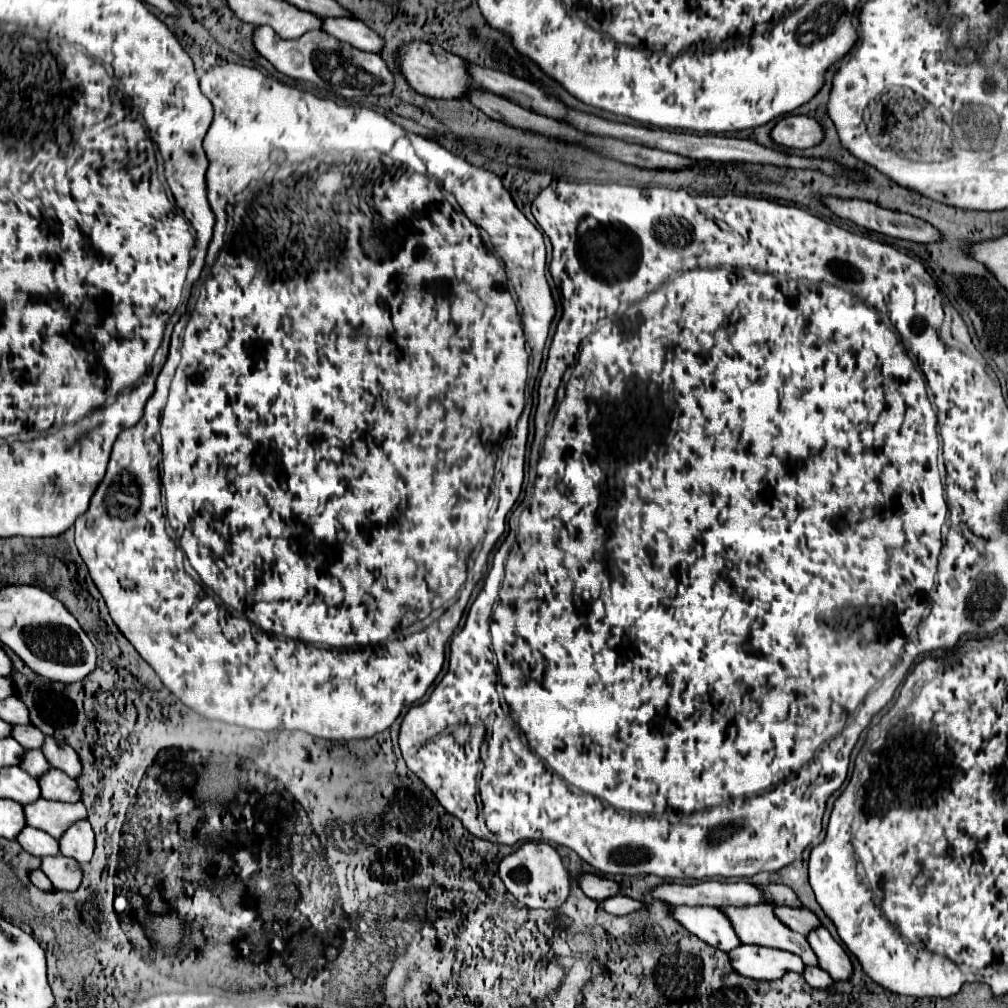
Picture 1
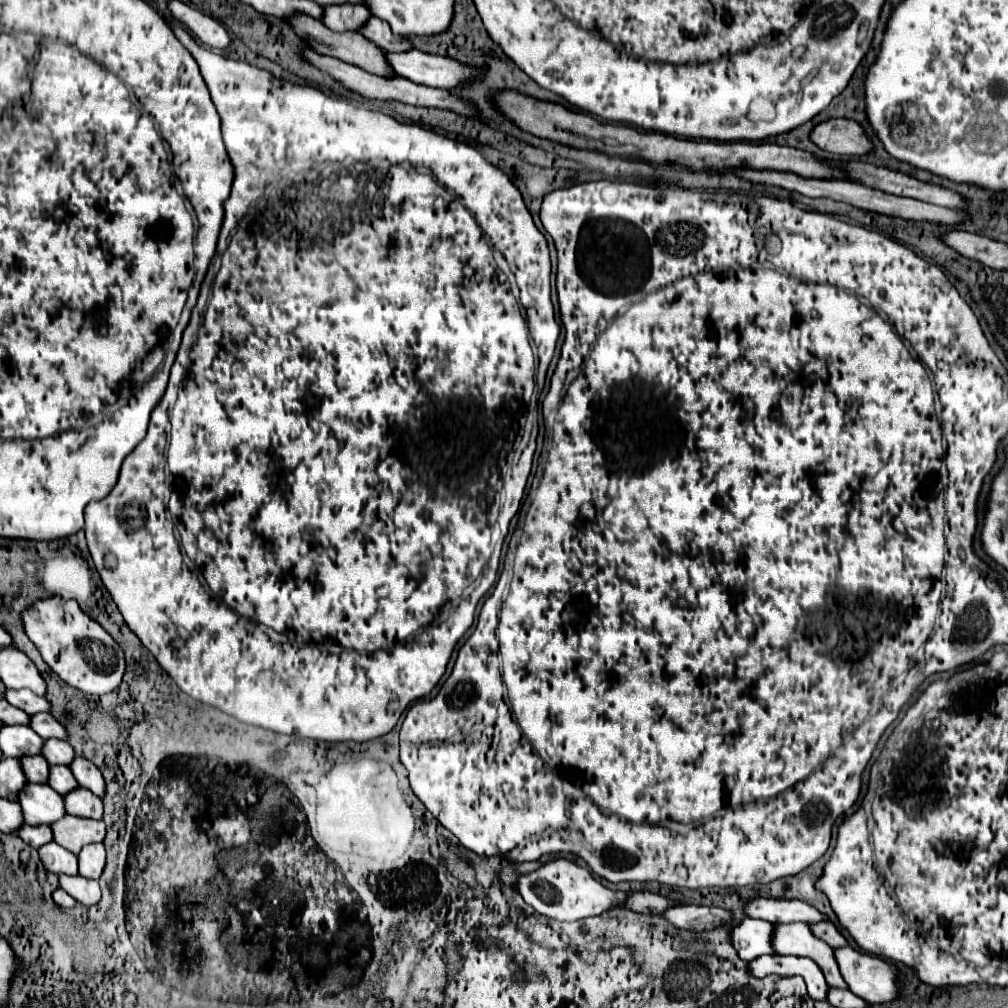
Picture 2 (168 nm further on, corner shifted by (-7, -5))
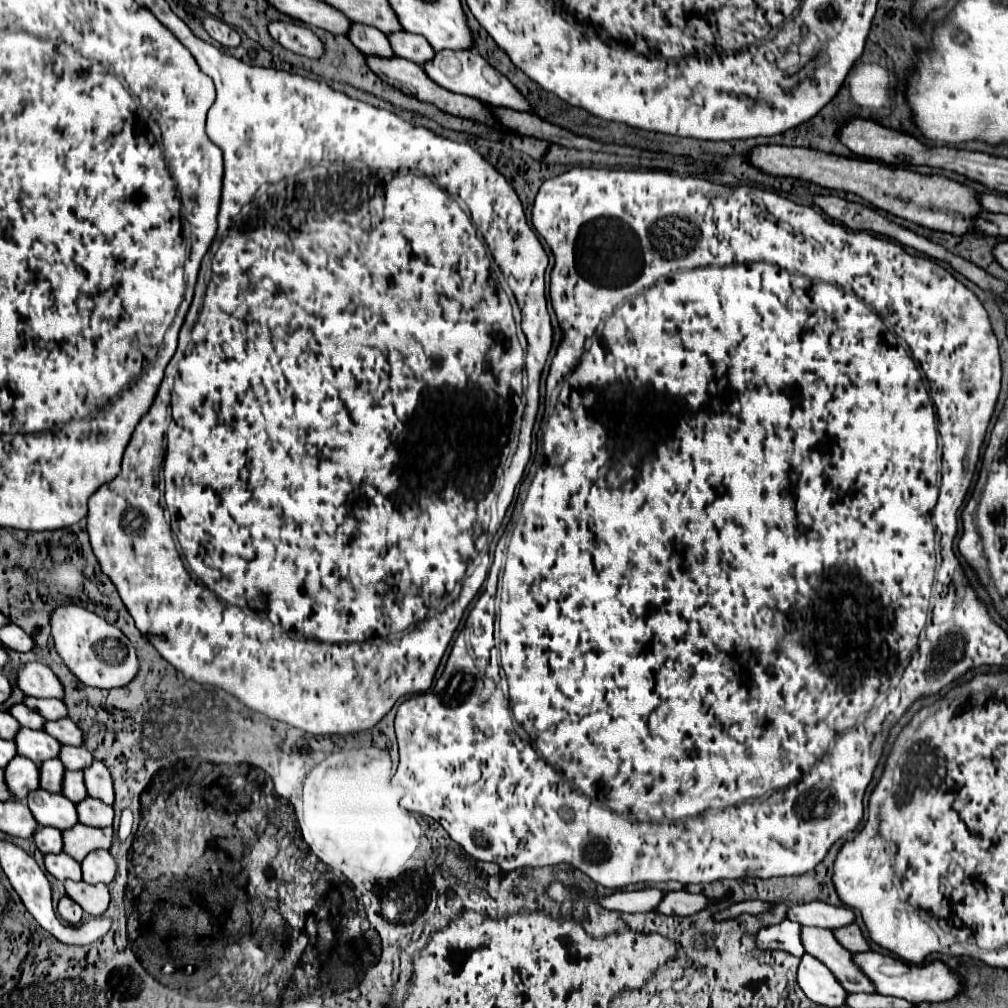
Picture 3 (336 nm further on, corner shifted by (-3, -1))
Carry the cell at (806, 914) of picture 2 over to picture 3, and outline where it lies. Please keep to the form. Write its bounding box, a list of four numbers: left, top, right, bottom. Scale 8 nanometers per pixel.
[787,901,855,929]

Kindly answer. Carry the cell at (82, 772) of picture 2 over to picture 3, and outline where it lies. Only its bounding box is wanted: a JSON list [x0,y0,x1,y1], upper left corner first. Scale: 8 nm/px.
[83,761,113,805]

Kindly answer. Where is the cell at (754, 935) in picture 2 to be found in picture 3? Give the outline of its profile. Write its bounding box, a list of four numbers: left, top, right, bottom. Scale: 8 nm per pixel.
[755,919,805,957]

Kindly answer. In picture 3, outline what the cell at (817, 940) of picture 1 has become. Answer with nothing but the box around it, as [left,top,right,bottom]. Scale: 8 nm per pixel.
[853,951,961,1005]

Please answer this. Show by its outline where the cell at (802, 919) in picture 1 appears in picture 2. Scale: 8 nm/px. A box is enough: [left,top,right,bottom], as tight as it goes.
[811,921,847,949]

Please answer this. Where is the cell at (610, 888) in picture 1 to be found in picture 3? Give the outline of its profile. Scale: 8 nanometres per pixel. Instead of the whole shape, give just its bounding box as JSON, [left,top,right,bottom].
[657,891,709,915]

